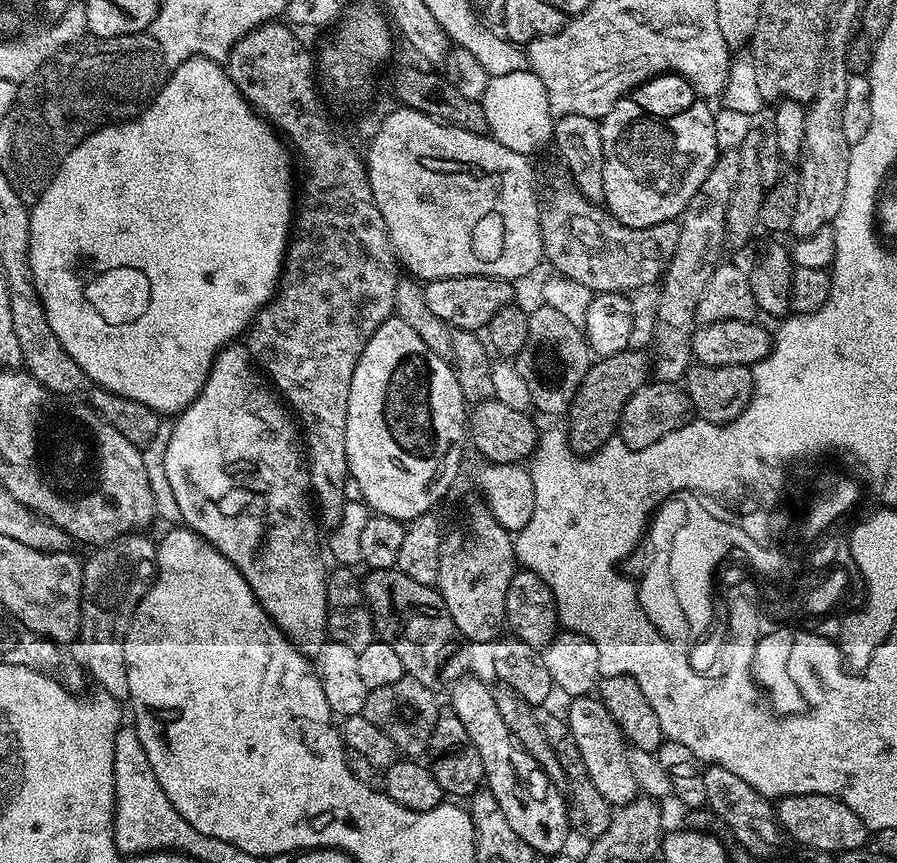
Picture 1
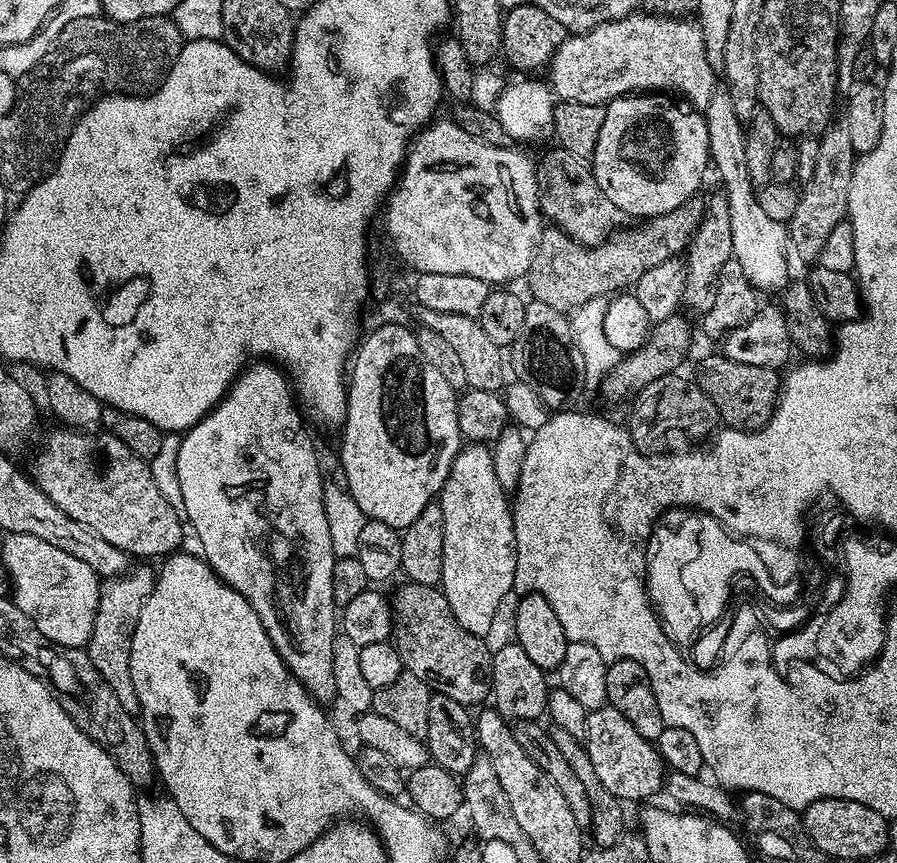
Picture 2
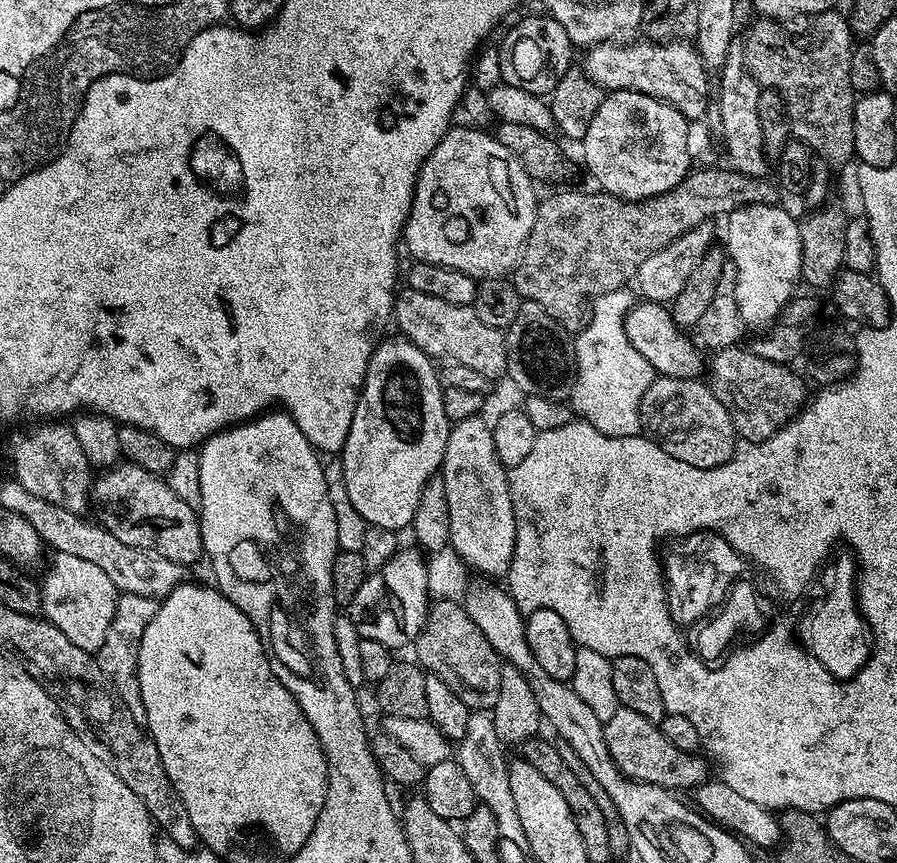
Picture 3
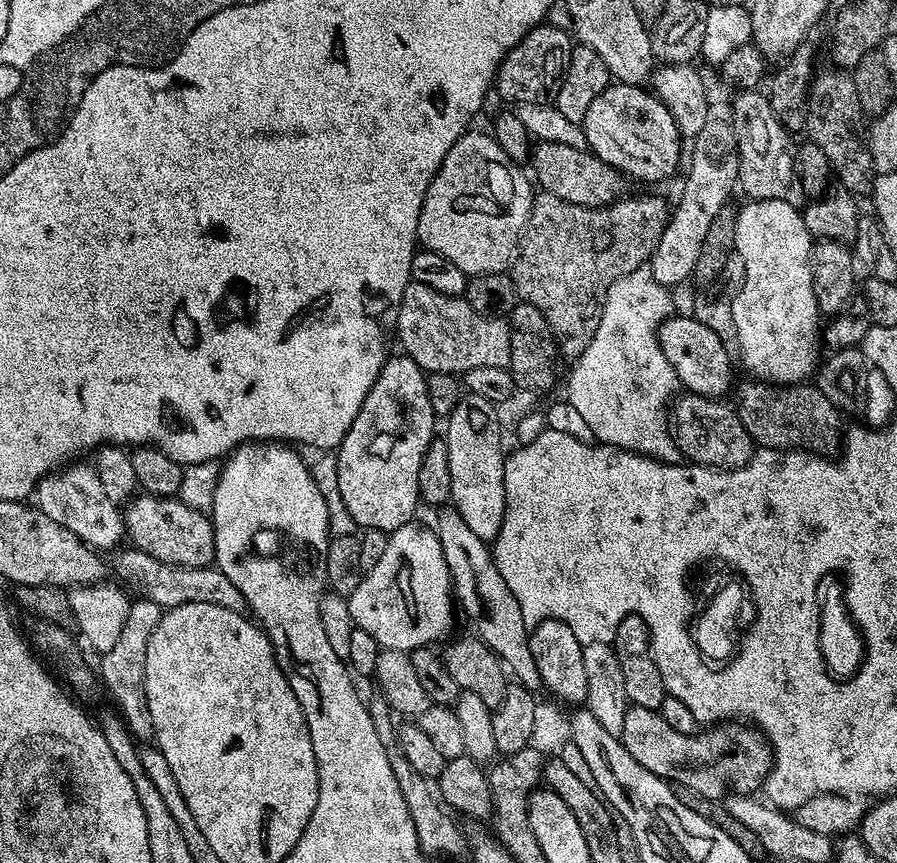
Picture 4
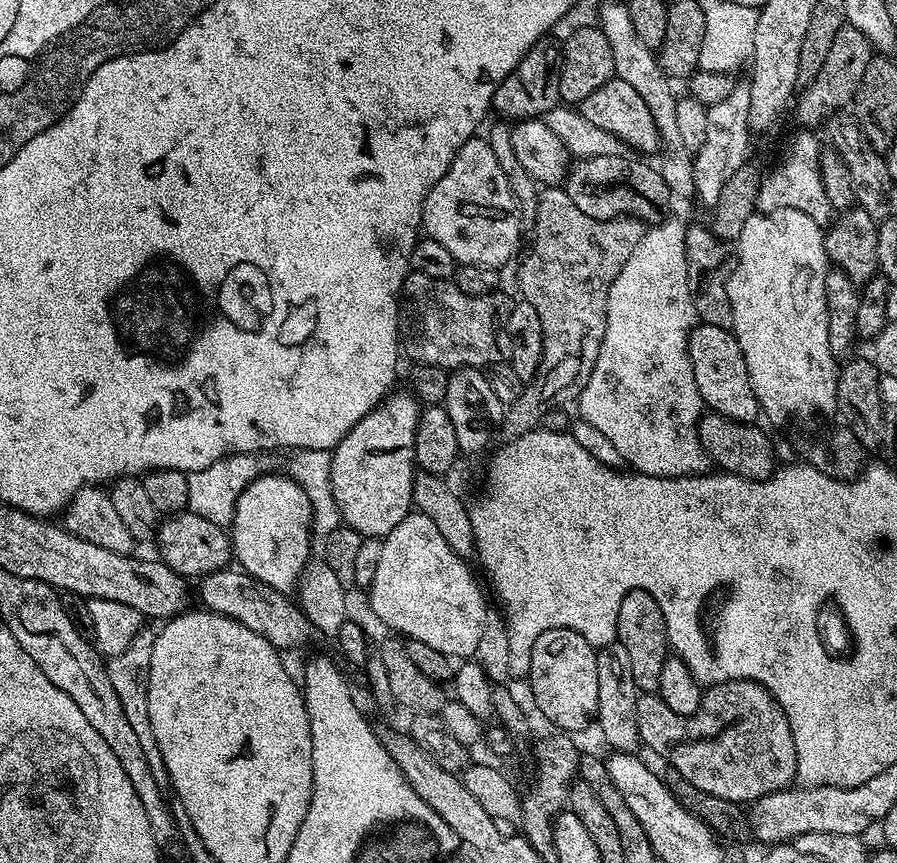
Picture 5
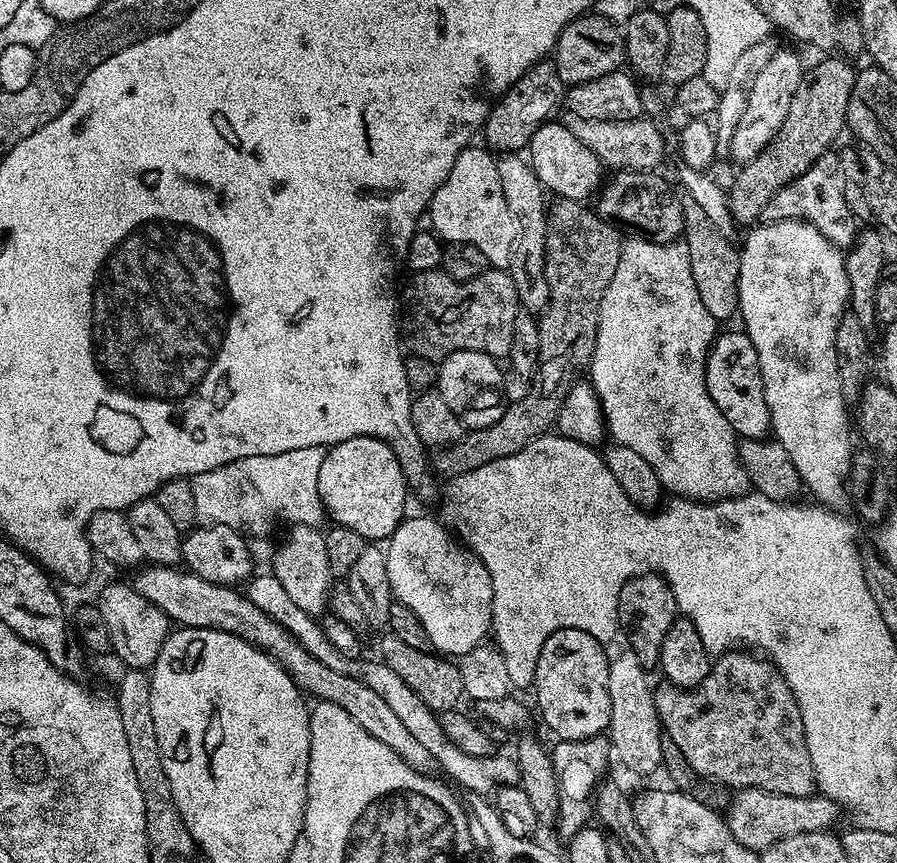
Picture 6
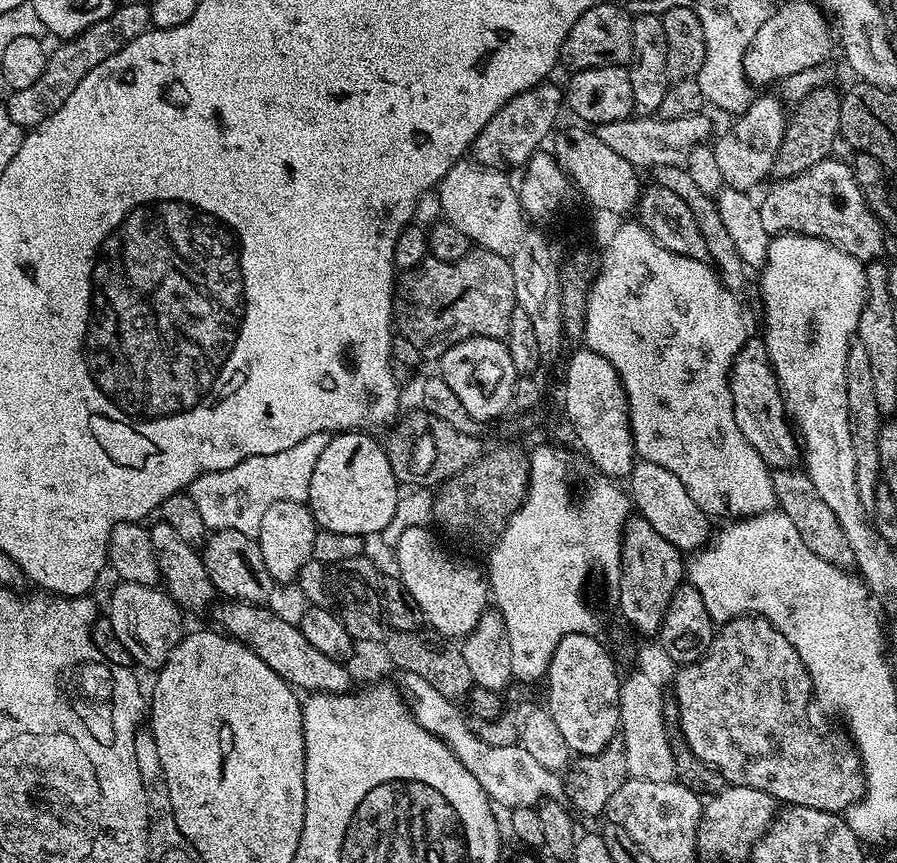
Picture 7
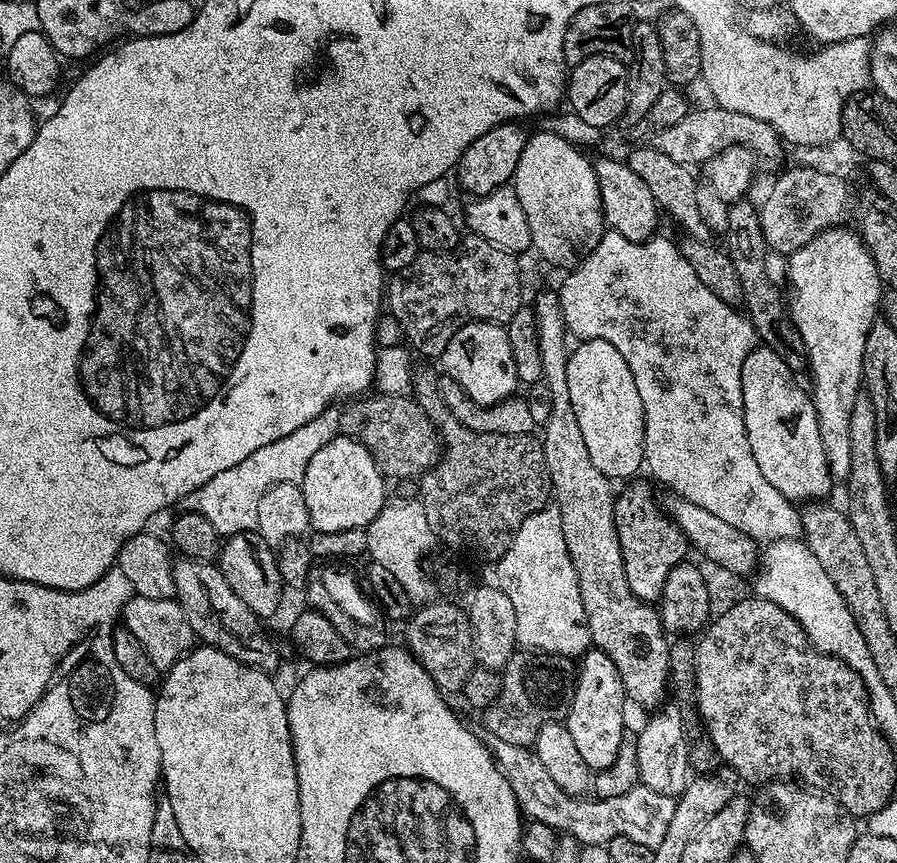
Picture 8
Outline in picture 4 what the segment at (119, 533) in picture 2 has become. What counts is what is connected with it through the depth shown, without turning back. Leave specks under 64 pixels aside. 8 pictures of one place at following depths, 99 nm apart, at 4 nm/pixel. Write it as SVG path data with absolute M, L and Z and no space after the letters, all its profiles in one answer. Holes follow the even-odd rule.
M136 494L127 501L122 513L127 539L163 564L206 568L215 561L216 547L211 519L205 513L186 506L178 498Z

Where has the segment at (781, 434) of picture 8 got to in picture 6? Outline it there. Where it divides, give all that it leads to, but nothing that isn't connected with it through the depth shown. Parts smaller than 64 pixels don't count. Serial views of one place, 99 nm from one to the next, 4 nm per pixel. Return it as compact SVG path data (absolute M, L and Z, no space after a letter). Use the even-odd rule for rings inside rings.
M721 331L706 358L706 386L710 390L710 398L722 410L726 422L730 422L737 437L745 440L763 440L769 435L772 419L766 406L764 387L760 381L758 366L758 350L754 350L754 342L750 342L748 333Z

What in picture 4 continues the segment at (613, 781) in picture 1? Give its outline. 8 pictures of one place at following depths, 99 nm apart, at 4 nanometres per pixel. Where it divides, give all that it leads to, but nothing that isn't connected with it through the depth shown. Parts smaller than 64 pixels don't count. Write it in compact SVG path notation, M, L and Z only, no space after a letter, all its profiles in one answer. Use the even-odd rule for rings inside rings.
M632 706L629 707L626 718L622 722L619 738L626 746L626 750L630 750L634 762L638 762L643 768L650 770L650 774L661 776L663 780L669 781L673 785L690 786L690 790L711 800L723 801L726 796L753 795L763 785L768 771L772 769L772 746L769 744L767 736L759 728L740 722L724 722L719 726L701 730L694 736L687 736L678 734L678 730L671 728L666 723L666 718L662 718L657 709Z

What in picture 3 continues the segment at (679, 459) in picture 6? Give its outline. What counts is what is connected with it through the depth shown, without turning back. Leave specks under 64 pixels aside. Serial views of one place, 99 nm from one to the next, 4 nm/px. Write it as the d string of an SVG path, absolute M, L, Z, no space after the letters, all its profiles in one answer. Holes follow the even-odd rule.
M627 287L602 294L592 306L588 325L575 337L576 381L570 407L579 419L607 436L639 436L642 432L640 407L654 373L650 362L634 350L626 338L624 319L632 309L634 297Z

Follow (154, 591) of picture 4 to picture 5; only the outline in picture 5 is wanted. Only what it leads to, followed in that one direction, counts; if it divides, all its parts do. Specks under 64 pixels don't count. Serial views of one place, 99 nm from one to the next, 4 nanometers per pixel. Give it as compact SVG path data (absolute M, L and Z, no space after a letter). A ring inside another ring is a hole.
M231 567L221 568L219 572L210 572L199 581L201 605L207 606L220 616L229 616L232 620L242 622L254 634L262 634L278 650L284 648L300 648L311 636L314 636L312 623L300 610L297 603L288 601L285 593L266 586L255 580L250 573L243 570L232 572Z

